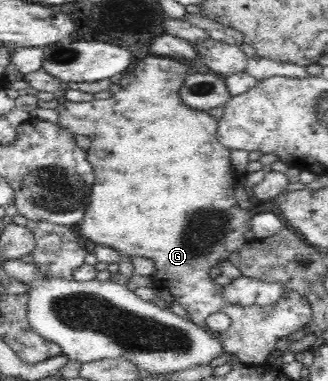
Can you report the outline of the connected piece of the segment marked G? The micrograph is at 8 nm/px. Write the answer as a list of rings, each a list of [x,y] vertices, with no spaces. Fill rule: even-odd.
[[[149,57],[145,60],[141,60],[137,66],[135,66],[135,74],[137,78],[133,78],[132,82],[125,87],[125,90],[121,90],[114,94],[107,100],[99,100],[99,98],[91,100],[89,102],[72,102],[62,100],[60,105],[56,107],[56,112],[59,114],[58,123],[64,129],[71,131],[73,134],[79,134],[79,136],[89,136],[91,138],[91,146],[88,151],[88,160],[95,169],[95,182],[93,184],[92,193],[90,196],[89,204],[85,209],[83,218],[79,223],[77,232],[86,241],[96,244],[96,246],[105,246],[114,250],[119,256],[129,256],[129,258],[143,258],[147,262],[153,262],[156,270],[152,275],[153,281],[156,286],[167,286],[173,299],[177,303],[181,304],[190,319],[197,323],[199,326],[207,328],[207,318],[213,316],[213,314],[225,314],[229,318],[229,328],[223,330],[223,332],[216,332],[223,339],[227,352],[236,354],[238,356],[237,361],[244,364],[259,365],[265,360],[265,357],[269,357],[278,351],[278,347],[281,346],[281,340],[285,337],[293,334],[295,331],[306,328],[307,324],[311,322],[311,304],[309,300],[297,292],[297,290],[289,290],[278,302],[268,304],[265,306],[257,305],[257,303],[249,303],[243,305],[243,303],[230,302],[226,298],[226,288],[221,284],[215,282],[215,278],[211,278],[211,268],[220,261],[228,259],[230,254],[241,250],[247,241],[244,234],[249,230],[253,218],[249,206],[239,204],[239,200],[235,198],[235,190],[237,190],[237,181],[241,178],[240,174],[235,167],[231,165],[230,153],[231,150],[226,148],[224,144],[219,141],[217,137],[217,130],[219,121],[215,117],[212,117],[207,111],[199,112],[197,110],[189,110],[187,106],[179,100],[179,84],[183,82],[183,78],[187,76],[189,64],[180,64],[178,61],[173,61],[166,57]]]

